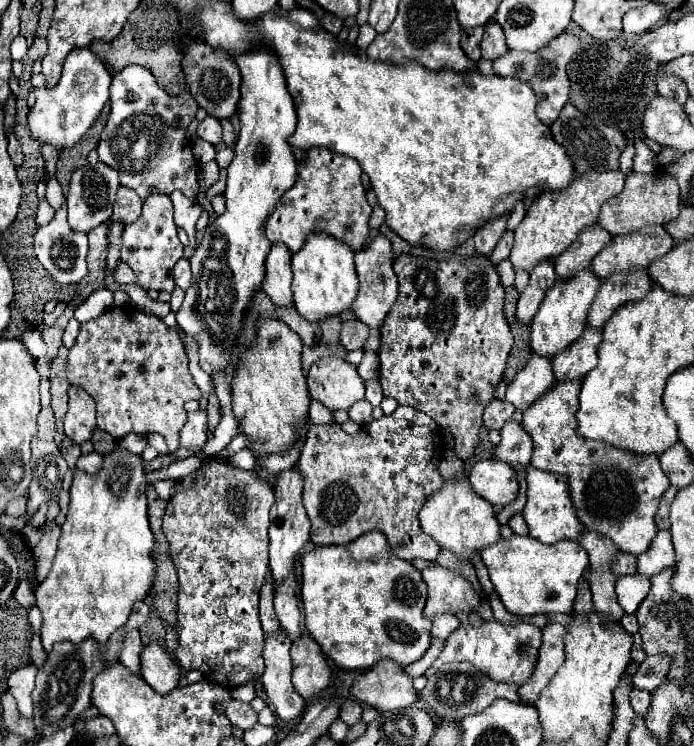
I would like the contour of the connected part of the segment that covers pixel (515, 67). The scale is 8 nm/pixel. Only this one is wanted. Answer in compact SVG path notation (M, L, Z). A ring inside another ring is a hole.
M560 34L556 40L552 40L552 44L548 44L548 48L542 48L540 52L512 52L508 50L500 60L494 60L494 72L498 76L512 76L518 78L522 82L528 82L538 98L538 116L544 124L552 124L552 120L556 120L556 116L560 114L562 106L568 102L568 90L570 90L570 82L568 82L568 62L572 60L572 56L578 52L580 48L580 40L574 34Z

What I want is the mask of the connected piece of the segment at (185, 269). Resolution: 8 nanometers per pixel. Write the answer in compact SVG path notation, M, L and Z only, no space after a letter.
M180 258L178 264L174 266L172 270L174 274L174 284L182 290L186 290L190 286L190 280L192 280L192 274L190 274L190 262L186 258Z

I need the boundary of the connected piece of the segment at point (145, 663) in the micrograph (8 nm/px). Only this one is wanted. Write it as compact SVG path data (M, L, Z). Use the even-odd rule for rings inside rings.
M148 644L142 652L142 678L158 692L166 694L178 686L180 680L180 666L158 644Z

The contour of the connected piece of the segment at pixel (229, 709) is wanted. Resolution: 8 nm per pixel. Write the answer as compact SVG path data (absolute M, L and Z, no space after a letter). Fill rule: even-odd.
M230 700L228 704L222 704L222 708L224 708L224 714L228 716L228 720L236 728L248 730L258 722L258 714L252 710L250 704L244 704L244 702L238 702L238 700Z

